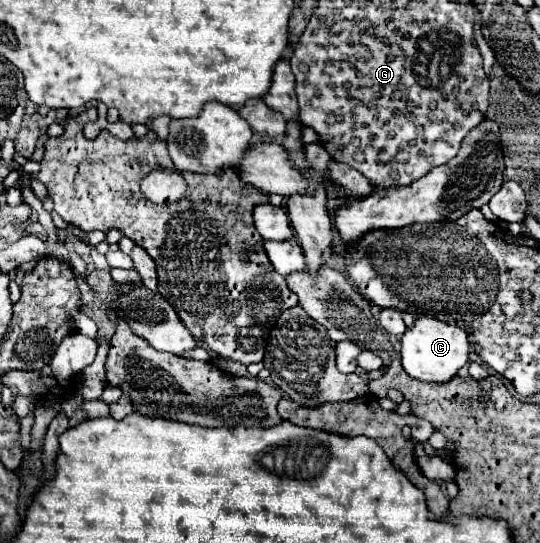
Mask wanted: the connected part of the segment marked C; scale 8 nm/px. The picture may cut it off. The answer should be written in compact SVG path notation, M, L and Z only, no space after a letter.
M417 315L415 327L407 329L401 337L401 363L403 369L427 383L447 383L451 381L459 369L469 361L469 341L467 333L459 327L453 327L449 323L443 323L429 315Z

